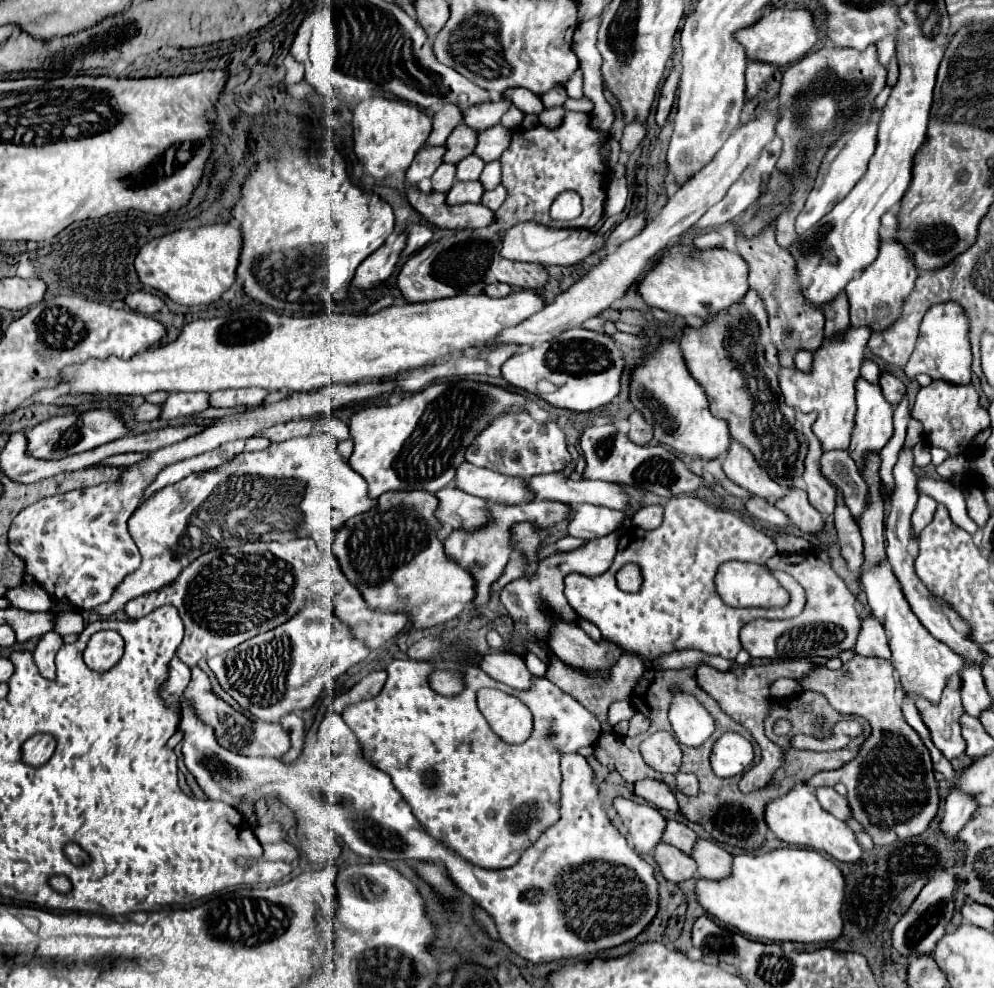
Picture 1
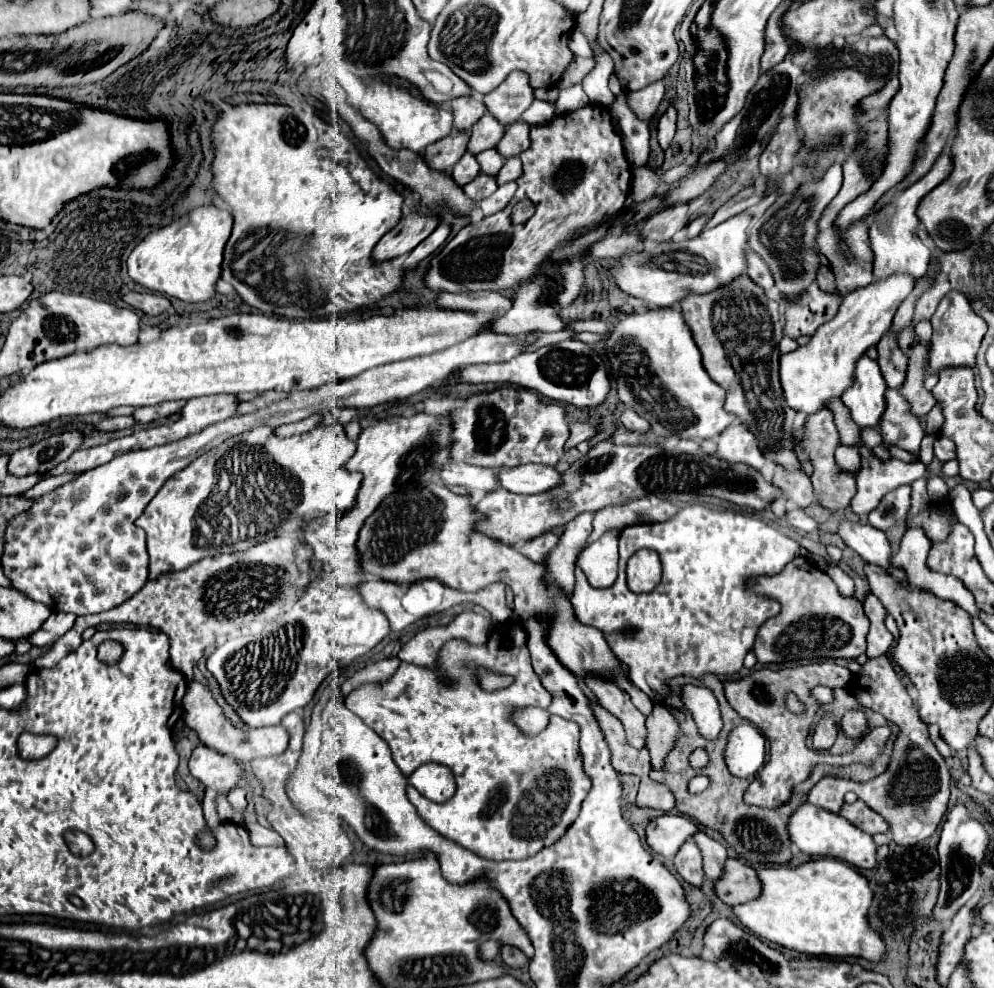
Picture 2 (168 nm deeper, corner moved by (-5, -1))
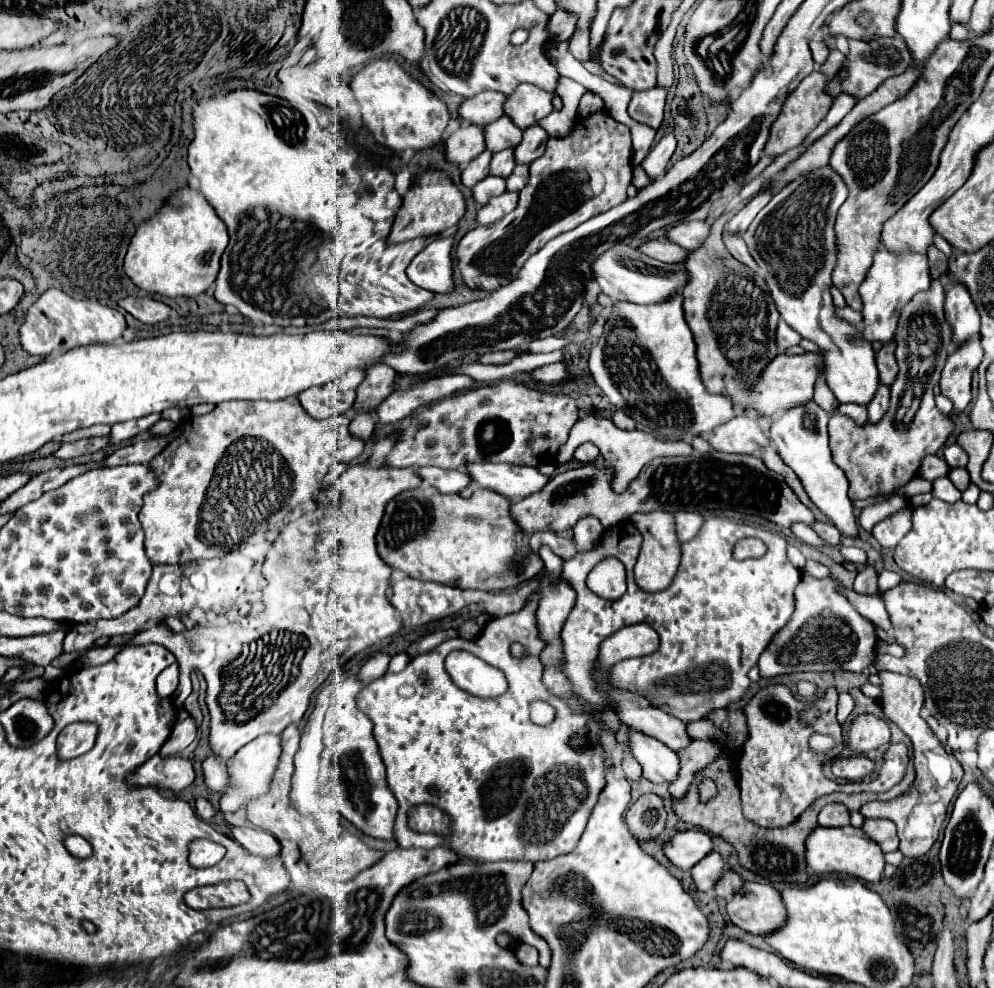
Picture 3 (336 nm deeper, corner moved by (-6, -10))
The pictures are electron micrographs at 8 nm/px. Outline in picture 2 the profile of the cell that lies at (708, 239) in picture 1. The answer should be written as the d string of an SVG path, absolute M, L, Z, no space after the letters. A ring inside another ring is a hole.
M704 214L698 215L698 217L695 218L686 228L688 237L694 238L698 236L702 232L707 219L708 219L707 215Z

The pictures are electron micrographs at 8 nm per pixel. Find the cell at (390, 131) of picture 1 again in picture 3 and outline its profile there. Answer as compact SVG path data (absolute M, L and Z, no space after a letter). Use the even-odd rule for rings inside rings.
M371 61L353 77L351 89L361 105L363 123L373 133L377 143L403 153L407 149L431 149L447 137L445 129L449 125L449 113L445 103L437 99L417 77L409 75L397 61Z

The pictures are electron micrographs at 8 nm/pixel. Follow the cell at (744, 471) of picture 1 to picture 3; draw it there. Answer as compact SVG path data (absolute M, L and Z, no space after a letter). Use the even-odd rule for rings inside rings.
M741 413L723 427L717 427L707 441L715 451L723 453L747 453L755 455L757 449L769 445L769 437L761 431L757 419L749 413Z

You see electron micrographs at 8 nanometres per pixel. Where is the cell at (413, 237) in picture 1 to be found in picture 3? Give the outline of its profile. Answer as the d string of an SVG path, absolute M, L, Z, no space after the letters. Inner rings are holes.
M443 233L443 239L431 241L407 267L407 277L433 293L447 293L453 289L451 271L451 247L453 235Z

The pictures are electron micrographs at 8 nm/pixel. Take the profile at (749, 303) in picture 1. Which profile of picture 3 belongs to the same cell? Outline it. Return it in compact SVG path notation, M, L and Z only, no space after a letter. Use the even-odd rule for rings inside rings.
M723 233L723 239L725 239L727 249L731 251L731 255L735 255L735 259L739 259L739 263L747 263L747 267L753 267L753 271L757 271L757 263L755 263L753 257L749 255L747 245L745 245L745 241L743 241L739 235Z

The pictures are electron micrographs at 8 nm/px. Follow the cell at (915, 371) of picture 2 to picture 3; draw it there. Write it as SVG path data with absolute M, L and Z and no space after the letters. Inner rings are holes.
M937 279L931 283L927 291L915 295L913 301L907 303L901 311L899 325L895 331L895 343L897 343L895 355L899 363L899 375L891 387L891 407L885 413L885 417L877 425L867 423L865 427L857 427L849 417L839 415L839 413L831 415L829 419L829 441L831 441L833 461L845 471L849 479L849 499L851 501L867 499L879 493L889 493L897 485L907 483L915 475L919 461L925 455L937 453L947 441L947 437L953 433L953 423L935 407L935 399L933 399L933 387L939 383L939 375L945 365L945 359L949 357L949 351L953 351L951 329L943 319L943 299L945 299L945 291L943 291L941 281Z

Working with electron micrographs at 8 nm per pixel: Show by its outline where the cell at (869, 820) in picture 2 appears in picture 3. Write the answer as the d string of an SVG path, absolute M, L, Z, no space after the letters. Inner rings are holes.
M865 819L863 823L863 833L867 837L871 837L885 853L889 851L897 851L899 845L899 837L895 833L895 823L887 821L887 819Z

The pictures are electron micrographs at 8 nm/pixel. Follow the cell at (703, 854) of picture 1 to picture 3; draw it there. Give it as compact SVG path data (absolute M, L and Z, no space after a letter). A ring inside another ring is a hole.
M745 883L743 891L727 901L727 913L737 927L753 935L771 933L785 921L785 907L779 891L763 883Z

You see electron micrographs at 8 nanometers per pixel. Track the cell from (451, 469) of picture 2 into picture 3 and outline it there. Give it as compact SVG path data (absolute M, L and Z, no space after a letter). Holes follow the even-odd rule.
M419 467L417 473L425 483L435 487L441 493L459 493L471 485L471 477L465 471L439 469L439 467Z

